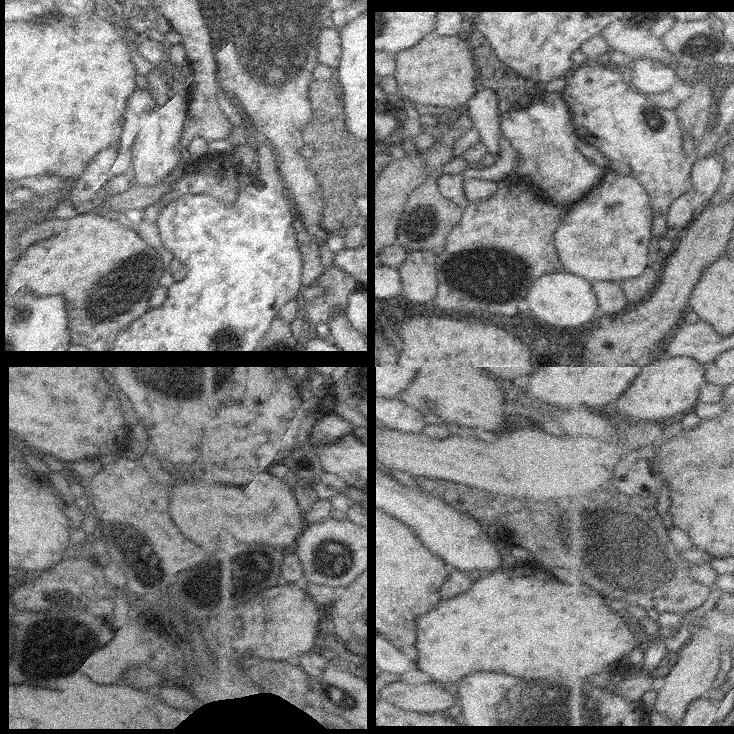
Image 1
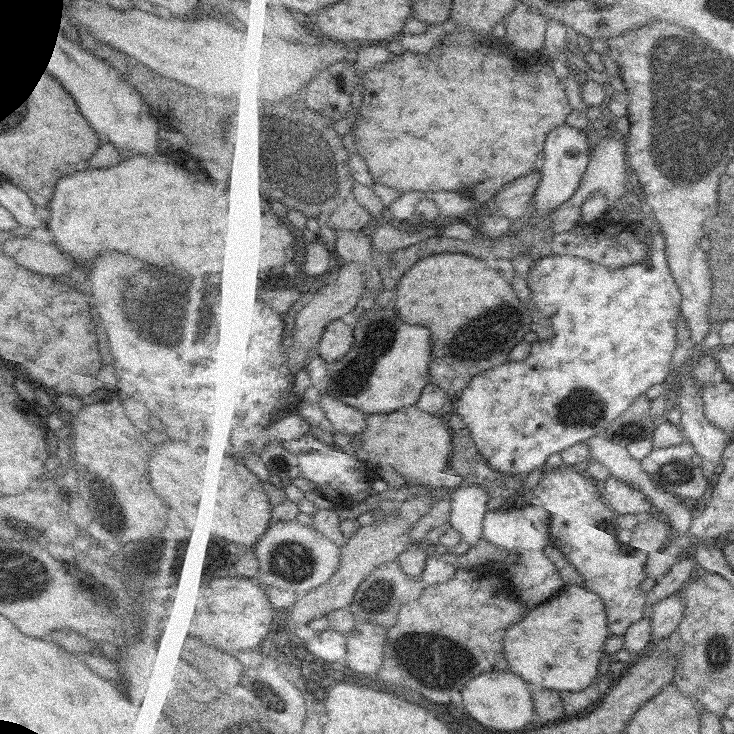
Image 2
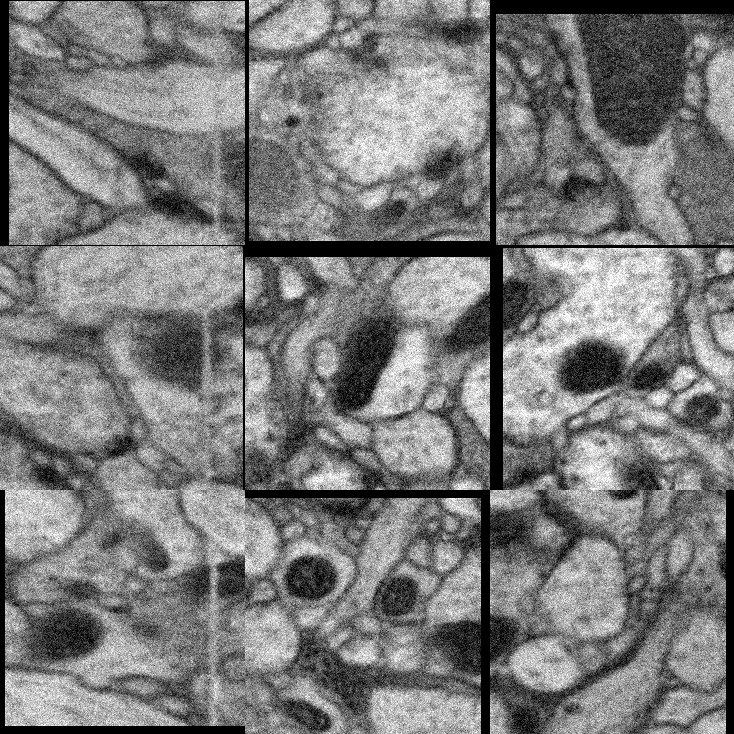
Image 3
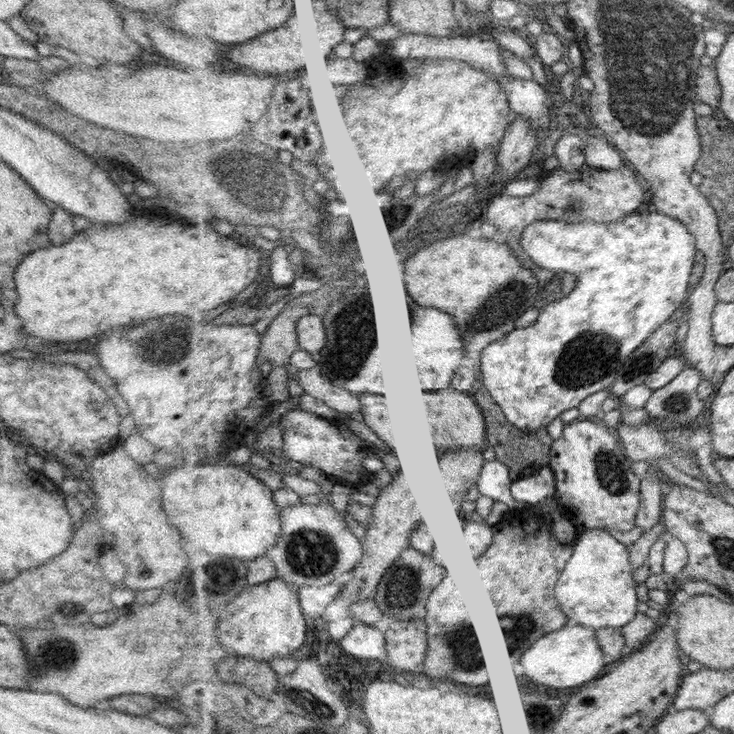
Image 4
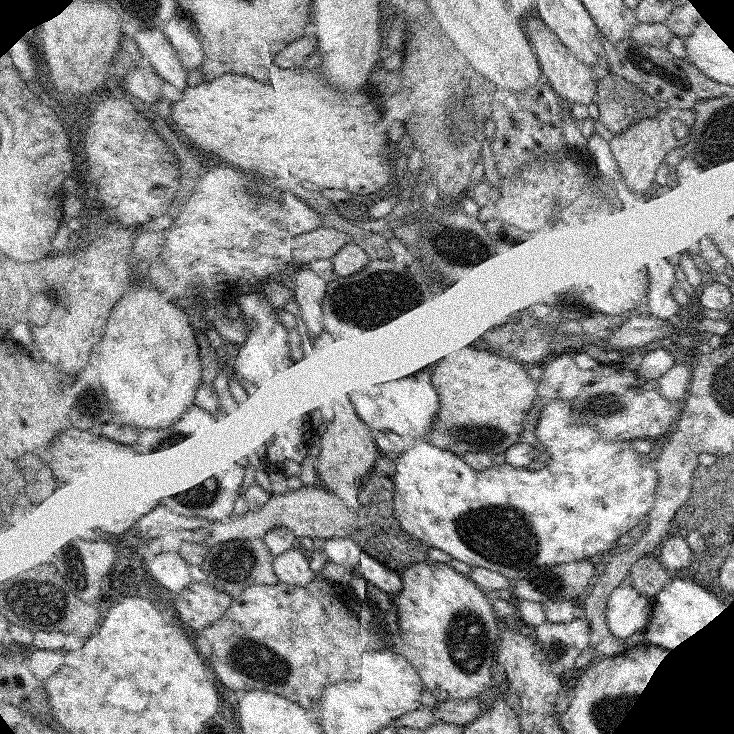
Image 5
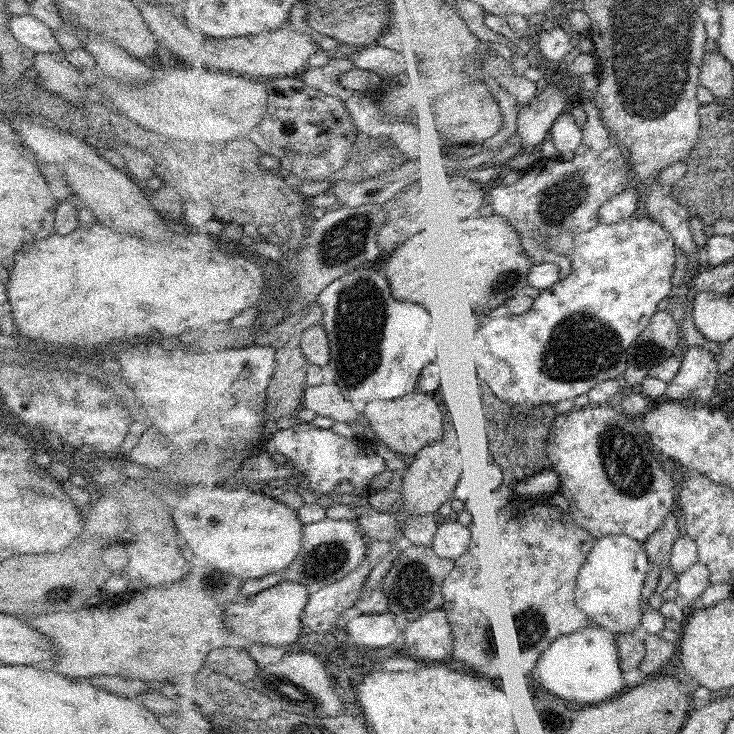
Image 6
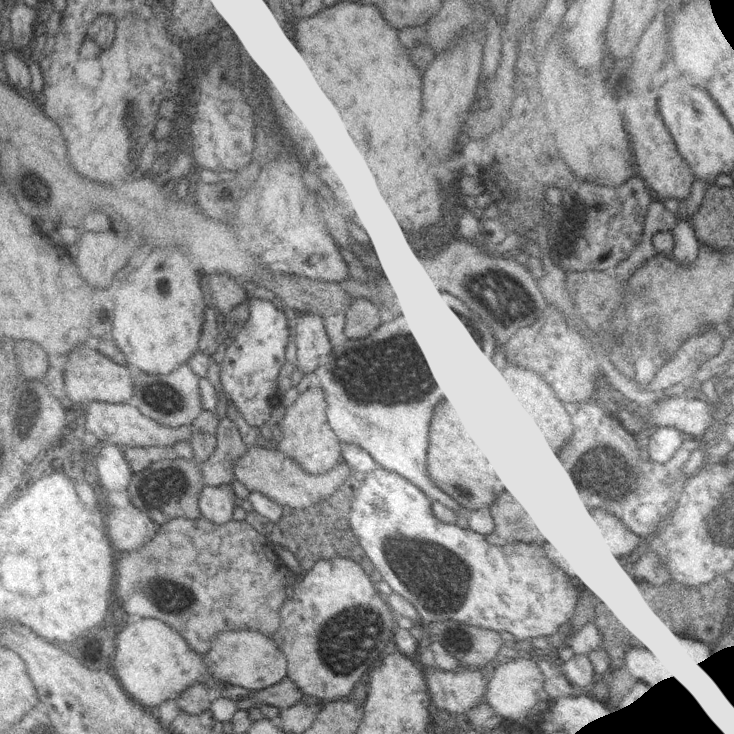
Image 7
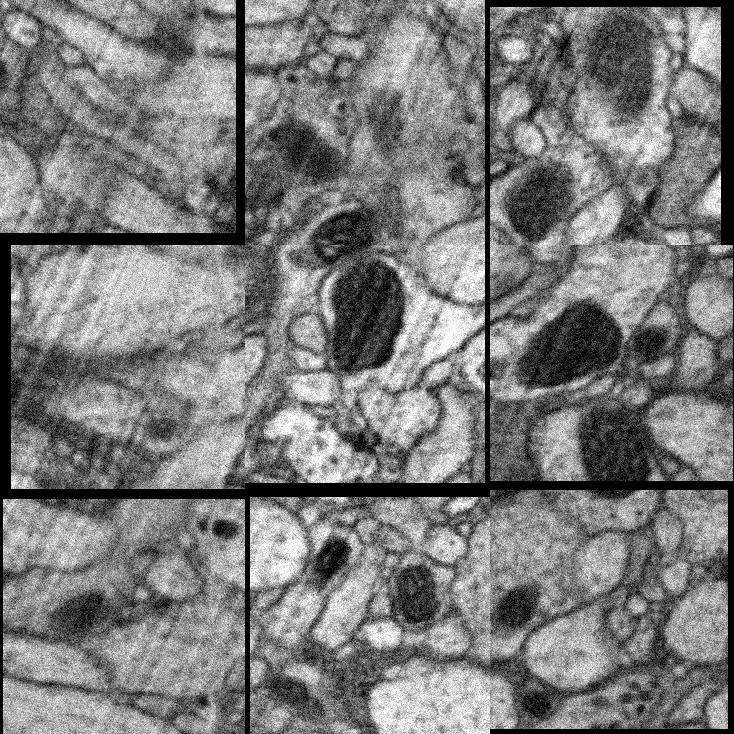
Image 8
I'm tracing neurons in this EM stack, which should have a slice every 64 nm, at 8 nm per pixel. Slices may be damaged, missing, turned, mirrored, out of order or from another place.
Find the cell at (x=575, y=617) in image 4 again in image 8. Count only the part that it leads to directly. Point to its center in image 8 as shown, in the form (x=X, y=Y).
(x=599, y=569)

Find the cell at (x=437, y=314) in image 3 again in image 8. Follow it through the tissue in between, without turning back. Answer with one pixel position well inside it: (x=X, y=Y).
(x=477, y=259)

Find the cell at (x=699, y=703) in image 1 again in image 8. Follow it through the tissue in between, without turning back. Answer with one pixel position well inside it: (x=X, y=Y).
(x=307, y=331)

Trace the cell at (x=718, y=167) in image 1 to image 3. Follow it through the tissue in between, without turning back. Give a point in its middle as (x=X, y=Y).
(x=680, y=553)

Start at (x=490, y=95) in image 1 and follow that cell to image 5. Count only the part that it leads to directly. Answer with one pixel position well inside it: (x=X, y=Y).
(x=347, y=554)

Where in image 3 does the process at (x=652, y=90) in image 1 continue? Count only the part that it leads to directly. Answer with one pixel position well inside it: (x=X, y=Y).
(x=668, y=449)

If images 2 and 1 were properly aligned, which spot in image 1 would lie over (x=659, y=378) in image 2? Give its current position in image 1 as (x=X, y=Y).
(x=296, y=292)

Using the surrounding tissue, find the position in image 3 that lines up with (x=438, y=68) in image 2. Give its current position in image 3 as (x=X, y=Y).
(x=376, y=57)

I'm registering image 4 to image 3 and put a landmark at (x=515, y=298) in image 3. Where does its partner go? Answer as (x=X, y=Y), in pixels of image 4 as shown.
(x=512, y=297)

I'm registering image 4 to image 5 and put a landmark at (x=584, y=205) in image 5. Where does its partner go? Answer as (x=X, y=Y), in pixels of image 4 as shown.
(x=434, y=96)

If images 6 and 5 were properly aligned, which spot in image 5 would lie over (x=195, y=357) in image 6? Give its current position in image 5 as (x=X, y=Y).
(x=265, y=207)

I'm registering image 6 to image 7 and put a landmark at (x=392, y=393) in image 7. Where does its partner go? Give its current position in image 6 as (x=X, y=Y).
(x=377, y=326)

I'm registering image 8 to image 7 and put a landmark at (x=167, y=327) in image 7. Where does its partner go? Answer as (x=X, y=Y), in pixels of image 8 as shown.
(x=265, y=536)

